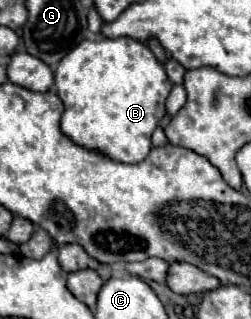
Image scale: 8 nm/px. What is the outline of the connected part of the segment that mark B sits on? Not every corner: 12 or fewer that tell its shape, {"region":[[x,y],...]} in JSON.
{"region":[[134,38],[56,68],[62,132],[142,162],[172,90]]}

